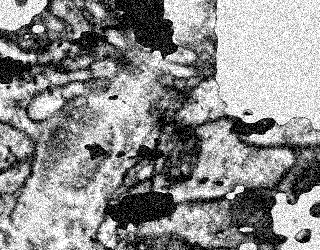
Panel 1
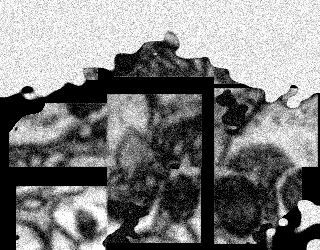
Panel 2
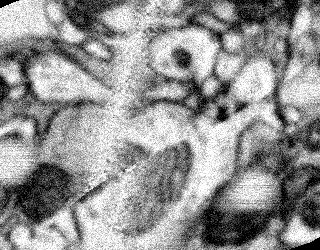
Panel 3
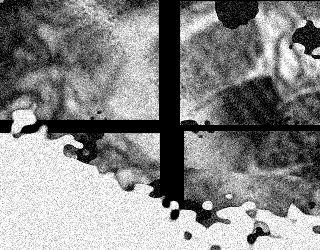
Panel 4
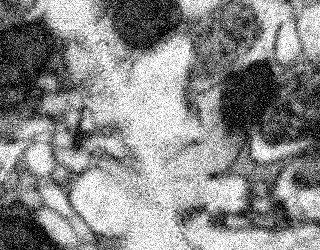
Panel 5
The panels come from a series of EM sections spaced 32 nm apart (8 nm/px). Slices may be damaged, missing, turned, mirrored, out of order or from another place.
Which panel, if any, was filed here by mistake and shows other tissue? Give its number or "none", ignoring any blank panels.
1

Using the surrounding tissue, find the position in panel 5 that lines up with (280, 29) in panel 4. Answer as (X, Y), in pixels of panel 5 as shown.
(285, 15)

